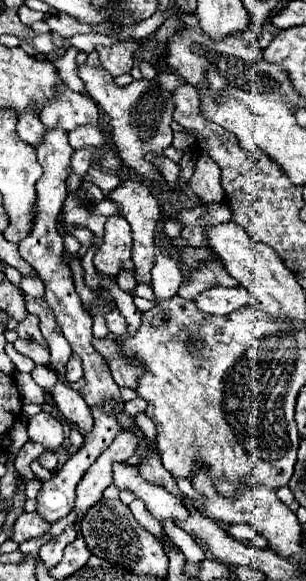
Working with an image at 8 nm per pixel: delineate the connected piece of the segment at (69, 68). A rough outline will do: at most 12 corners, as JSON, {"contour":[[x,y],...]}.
{"contour":[[67,49],[57,57],[57,69],[69,89],[87,93],[77,77],[79,51]]}

